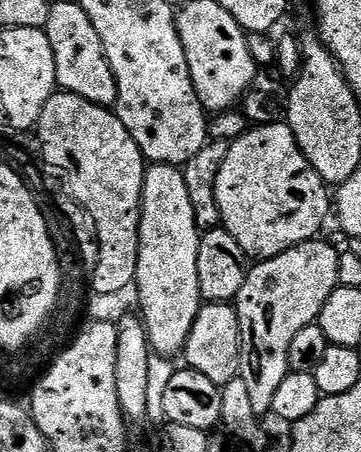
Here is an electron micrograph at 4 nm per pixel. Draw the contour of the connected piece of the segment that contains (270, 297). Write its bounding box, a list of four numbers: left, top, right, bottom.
[234,239,340,415]

